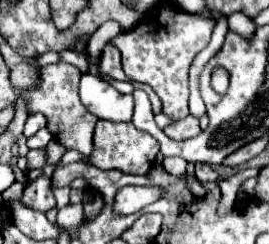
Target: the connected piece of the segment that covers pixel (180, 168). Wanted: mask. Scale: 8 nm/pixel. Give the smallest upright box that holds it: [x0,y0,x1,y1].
[162,157,187,176]

